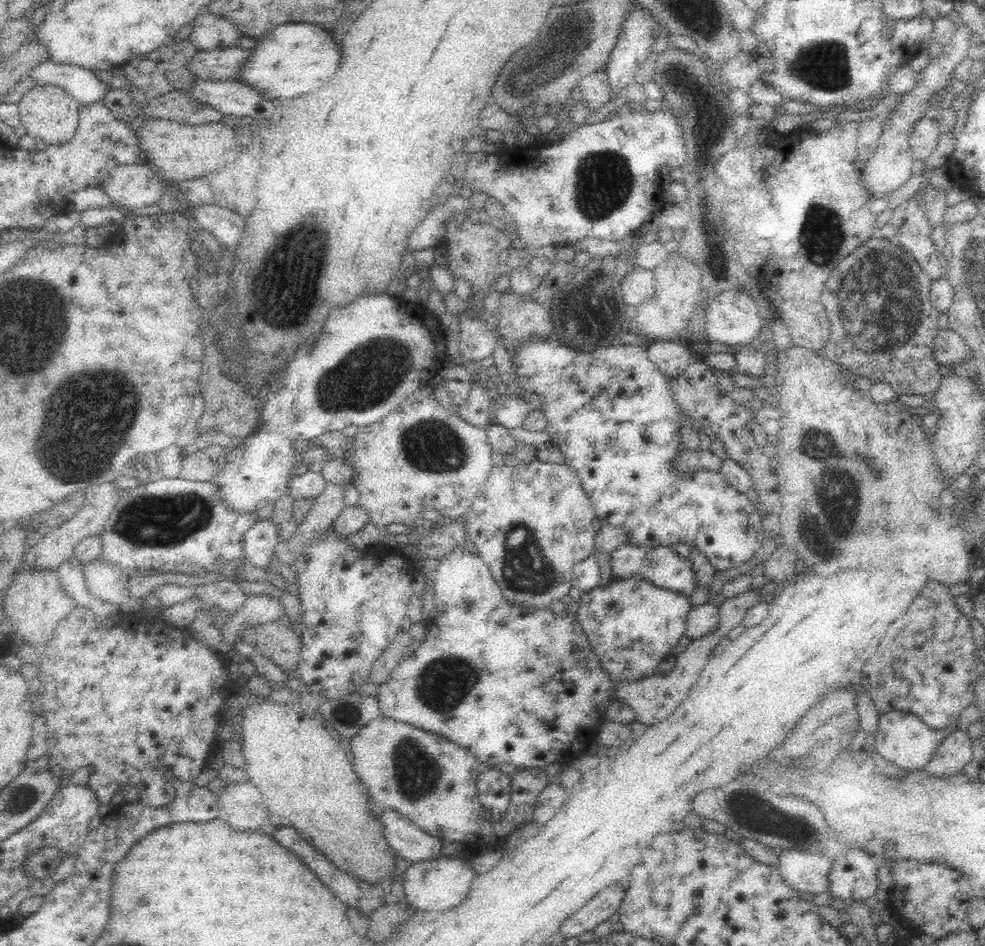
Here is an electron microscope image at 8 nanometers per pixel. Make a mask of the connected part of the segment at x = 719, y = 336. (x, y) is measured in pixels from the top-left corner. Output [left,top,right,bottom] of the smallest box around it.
[707,287,763,348]

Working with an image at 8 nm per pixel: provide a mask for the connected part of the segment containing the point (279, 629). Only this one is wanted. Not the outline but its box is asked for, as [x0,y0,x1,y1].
[242,620,302,670]

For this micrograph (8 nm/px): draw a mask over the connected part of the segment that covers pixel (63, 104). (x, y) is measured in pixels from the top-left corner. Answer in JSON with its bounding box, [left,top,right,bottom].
[17,85,82,146]

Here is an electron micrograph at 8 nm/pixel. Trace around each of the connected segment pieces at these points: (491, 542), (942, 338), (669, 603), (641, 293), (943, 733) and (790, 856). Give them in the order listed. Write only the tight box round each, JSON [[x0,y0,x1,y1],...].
[[461,455,597,608],[932,328,969,366],[576,578,690,684],[619,268,654,308],[872,711,954,770],[777,847,832,897]]

